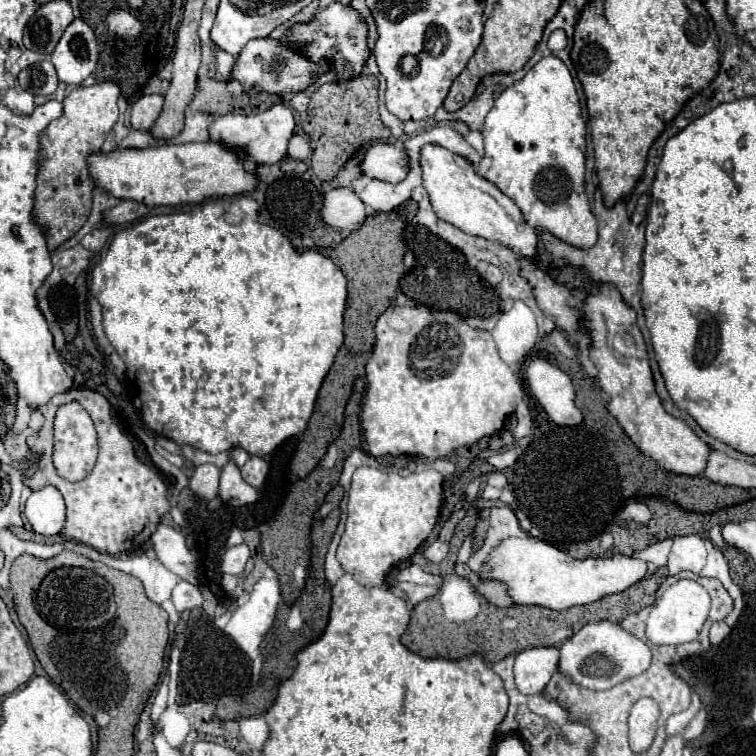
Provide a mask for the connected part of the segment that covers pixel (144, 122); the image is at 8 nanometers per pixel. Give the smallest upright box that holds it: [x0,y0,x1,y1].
[131,94,163,130]

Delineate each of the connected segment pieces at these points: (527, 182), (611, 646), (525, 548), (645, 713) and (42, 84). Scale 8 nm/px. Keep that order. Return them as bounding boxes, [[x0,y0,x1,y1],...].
[[475,56,597,250],[559,622,652,690],[479,536,647,610],[629,698,659,752],[19,60,57,96]]

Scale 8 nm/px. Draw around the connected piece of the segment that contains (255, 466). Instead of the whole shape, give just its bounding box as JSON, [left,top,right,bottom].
[241,456,269,488]

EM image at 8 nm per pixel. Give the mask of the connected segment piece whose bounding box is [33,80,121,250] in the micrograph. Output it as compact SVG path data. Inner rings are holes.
M109 80L93 86L75 86L63 100L63 116L53 120L39 136L41 162L37 170L33 222L45 230L49 250L75 236L91 212L95 184L87 172L87 156L101 150L107 134L115 126L119 94L119 84Z

